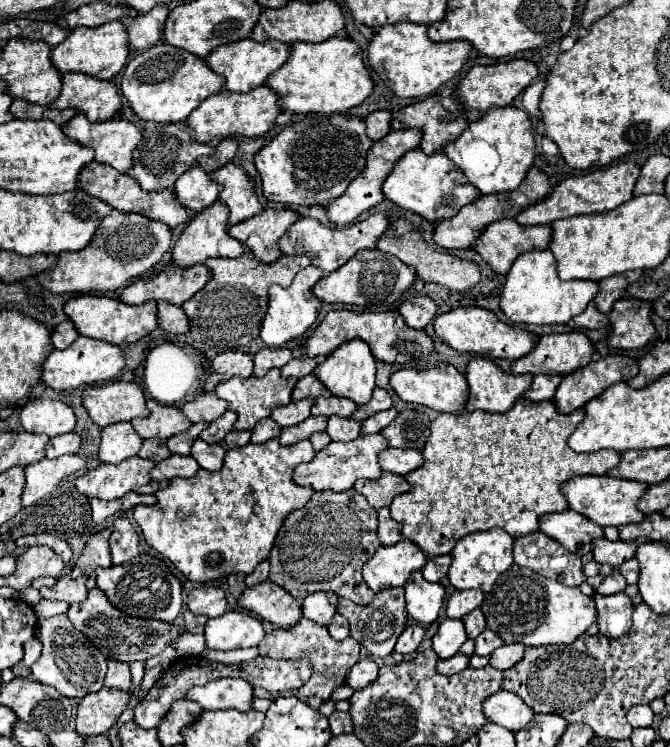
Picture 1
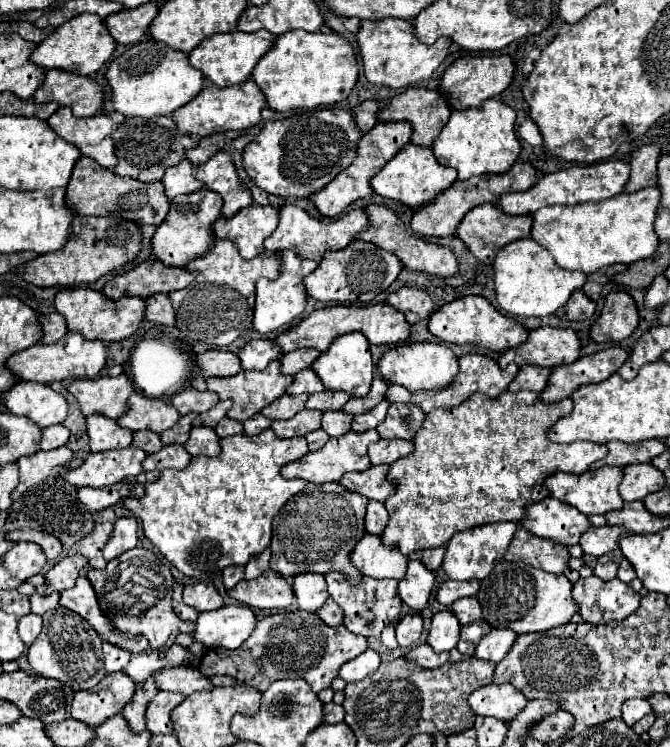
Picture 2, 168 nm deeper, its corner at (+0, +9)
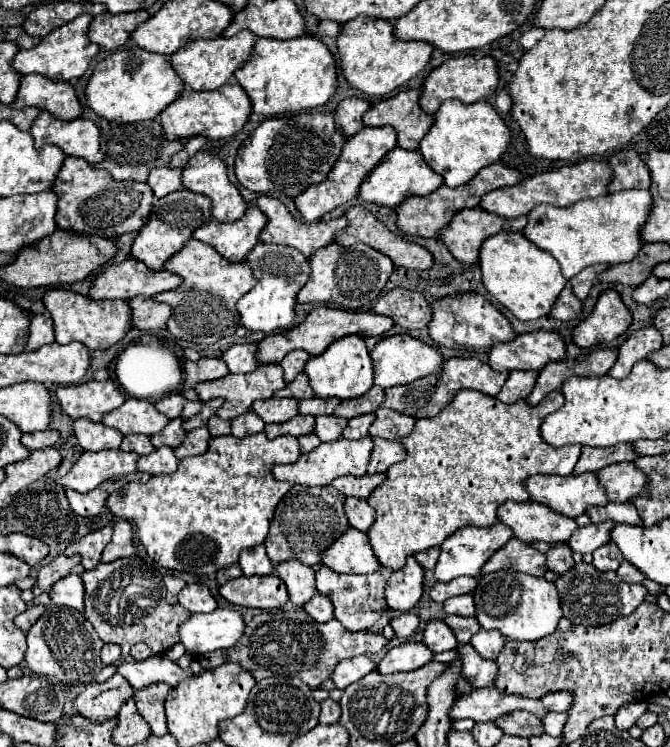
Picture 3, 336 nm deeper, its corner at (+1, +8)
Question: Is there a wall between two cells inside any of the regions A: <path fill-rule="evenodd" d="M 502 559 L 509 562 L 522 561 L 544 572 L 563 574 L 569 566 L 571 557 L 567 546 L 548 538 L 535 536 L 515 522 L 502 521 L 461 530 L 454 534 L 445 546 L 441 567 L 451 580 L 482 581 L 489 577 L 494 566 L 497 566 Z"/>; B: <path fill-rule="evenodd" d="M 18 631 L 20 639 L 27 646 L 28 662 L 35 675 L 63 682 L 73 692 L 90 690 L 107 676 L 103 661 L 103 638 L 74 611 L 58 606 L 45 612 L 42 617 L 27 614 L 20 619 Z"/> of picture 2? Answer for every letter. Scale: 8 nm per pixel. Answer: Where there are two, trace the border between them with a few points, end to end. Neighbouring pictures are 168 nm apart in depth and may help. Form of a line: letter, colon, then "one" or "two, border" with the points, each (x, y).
A: two, border (518, 525), (507, 546), (504, 554), (505, 558)
B: two, border (42, 617), (39, 633), (35, 640), (27, 647)

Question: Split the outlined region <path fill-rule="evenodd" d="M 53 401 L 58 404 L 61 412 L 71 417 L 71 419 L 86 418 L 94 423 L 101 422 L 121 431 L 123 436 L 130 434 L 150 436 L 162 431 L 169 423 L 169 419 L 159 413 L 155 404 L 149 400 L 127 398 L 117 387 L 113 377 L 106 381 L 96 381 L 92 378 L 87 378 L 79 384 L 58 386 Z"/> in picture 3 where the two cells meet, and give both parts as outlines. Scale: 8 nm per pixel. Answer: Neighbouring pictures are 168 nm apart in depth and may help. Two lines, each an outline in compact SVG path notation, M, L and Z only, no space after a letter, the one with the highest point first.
M113 377L106 381L87 378L79 384L58 386L53 397L61 412L71 419L86 418L94 423L100 422L109 411L121 407L125 399Z
M135 398L125 399L125 403L114 411L109 411L101 423L121 431L124 435L153 435L162 431L169 419L156 410L155 404L149 400Z

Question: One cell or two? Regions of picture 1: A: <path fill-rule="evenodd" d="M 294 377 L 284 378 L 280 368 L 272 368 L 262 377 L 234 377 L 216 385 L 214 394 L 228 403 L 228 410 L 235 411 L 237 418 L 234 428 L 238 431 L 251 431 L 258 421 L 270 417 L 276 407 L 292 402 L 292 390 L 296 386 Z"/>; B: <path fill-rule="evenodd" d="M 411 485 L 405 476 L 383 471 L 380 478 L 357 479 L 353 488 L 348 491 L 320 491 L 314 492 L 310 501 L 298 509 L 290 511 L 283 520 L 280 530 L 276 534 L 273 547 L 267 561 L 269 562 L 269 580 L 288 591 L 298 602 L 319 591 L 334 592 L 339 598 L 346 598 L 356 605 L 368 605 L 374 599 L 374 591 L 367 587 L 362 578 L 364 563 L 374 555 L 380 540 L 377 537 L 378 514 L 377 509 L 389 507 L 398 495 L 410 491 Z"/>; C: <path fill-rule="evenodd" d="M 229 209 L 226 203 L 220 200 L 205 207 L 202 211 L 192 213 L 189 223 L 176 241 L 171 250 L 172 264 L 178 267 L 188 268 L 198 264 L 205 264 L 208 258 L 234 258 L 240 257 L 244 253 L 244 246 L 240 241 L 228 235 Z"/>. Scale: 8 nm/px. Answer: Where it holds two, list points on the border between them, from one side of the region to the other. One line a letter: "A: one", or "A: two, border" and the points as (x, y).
A: one
B: two, border (353, 487), (365, 498), (376, 509)
C: one

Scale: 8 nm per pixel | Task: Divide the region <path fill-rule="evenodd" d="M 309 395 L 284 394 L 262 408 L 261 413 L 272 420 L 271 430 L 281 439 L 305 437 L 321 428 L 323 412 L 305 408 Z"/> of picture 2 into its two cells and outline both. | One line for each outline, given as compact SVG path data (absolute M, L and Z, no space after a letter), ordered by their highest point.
M306 393L298 396L284 394L280 396L280 398L273 400L268 406L264 406L261 413L272 421L290 420L290 418L294 418L298 412L305 409L308 398L309 395Z
M305 408L290 420L273 420L271 430L281 439L305 437L321 428L323 412Z

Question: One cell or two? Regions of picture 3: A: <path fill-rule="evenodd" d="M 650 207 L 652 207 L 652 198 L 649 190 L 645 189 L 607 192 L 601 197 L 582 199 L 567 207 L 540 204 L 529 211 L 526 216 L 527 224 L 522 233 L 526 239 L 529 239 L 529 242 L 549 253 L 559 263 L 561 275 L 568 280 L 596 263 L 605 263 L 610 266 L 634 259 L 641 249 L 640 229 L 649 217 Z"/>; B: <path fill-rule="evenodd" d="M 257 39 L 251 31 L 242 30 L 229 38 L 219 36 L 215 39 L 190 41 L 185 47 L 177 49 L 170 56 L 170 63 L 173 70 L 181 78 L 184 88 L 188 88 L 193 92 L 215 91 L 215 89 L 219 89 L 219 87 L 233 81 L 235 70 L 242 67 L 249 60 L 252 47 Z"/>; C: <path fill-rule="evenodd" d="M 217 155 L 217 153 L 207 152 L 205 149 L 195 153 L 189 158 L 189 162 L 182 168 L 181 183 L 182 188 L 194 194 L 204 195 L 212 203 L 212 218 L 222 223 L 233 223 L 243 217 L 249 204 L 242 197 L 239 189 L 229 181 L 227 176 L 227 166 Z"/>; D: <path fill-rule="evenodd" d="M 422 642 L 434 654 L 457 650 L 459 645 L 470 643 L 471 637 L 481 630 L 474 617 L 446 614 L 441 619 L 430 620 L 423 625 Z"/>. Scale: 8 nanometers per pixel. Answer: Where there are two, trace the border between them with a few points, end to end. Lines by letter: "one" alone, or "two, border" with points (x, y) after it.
A: one
B: one
C: one
D: two, border (441, 618), (450, 628), (459, 644)

